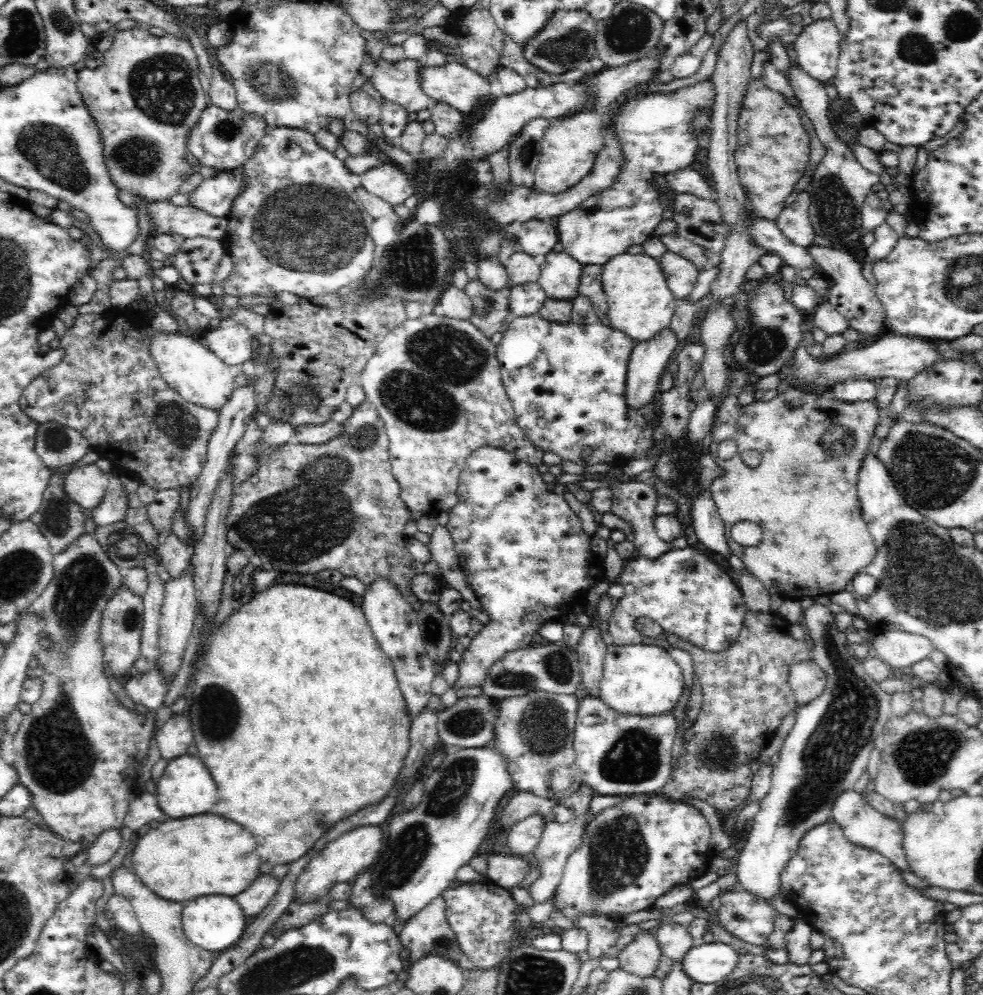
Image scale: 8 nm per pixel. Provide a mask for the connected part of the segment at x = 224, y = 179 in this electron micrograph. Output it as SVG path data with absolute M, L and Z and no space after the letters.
M238 167L219 171L213 177L204 179L188 198L194 209L206 212L216 218L228 219L235 199L244 192L244 169Z

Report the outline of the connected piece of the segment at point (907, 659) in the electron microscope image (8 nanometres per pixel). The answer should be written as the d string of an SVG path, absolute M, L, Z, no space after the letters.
M898 630L875 632L871 651L891 668L908 669L935 649L928 637Z

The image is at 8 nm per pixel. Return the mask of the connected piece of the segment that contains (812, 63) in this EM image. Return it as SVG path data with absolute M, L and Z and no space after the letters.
M831 18L814 20L803 27L792 44L792 50L797 54L796 63L825 85L837 73L840 39L841 34Z

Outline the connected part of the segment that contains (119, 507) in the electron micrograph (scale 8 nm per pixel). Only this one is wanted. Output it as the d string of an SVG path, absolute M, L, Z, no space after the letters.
M109 474L109 486L102 502L92 510L96 526L108 526L125 519L126 511L129 509L125 492L120 483L120 476Z

